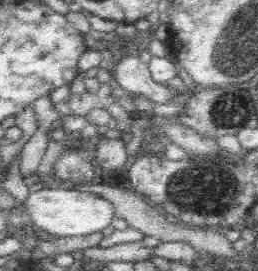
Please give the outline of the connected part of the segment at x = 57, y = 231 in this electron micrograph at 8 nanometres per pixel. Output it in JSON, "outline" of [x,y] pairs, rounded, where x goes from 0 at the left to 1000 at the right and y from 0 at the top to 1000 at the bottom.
{"outline":[[[271,686],[159,697],[136,690],[93,745],[120,815],[151,845],[217,875],[283,875],[395,852],[407,838],[422,838],[438,823],[438,808],[453,801],[438,742],[391,727],[368,708]]]}

